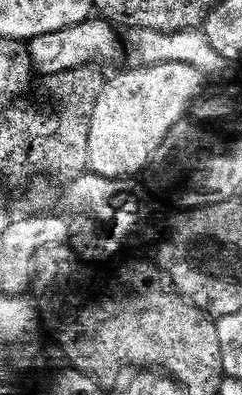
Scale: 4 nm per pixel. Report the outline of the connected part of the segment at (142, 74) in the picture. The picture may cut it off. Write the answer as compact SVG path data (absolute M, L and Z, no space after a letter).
M157 61L151 65L135 64L135 69L122 69L103 80L100 95L92 106L92 119L88 123L88 155L86 169L105 177L133 178L133 173L145 170L154 159L154 152L162 146L162 140L189 114L190 106L203 92L202 70L183 61Z

